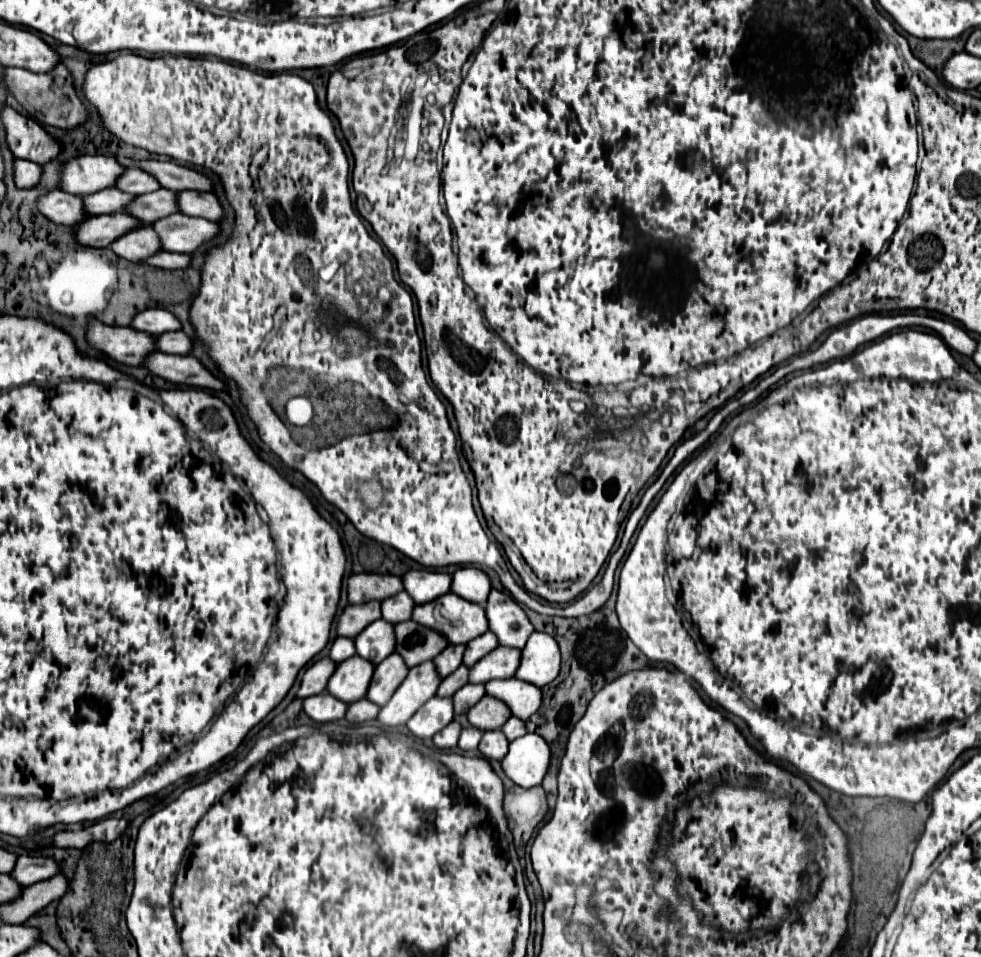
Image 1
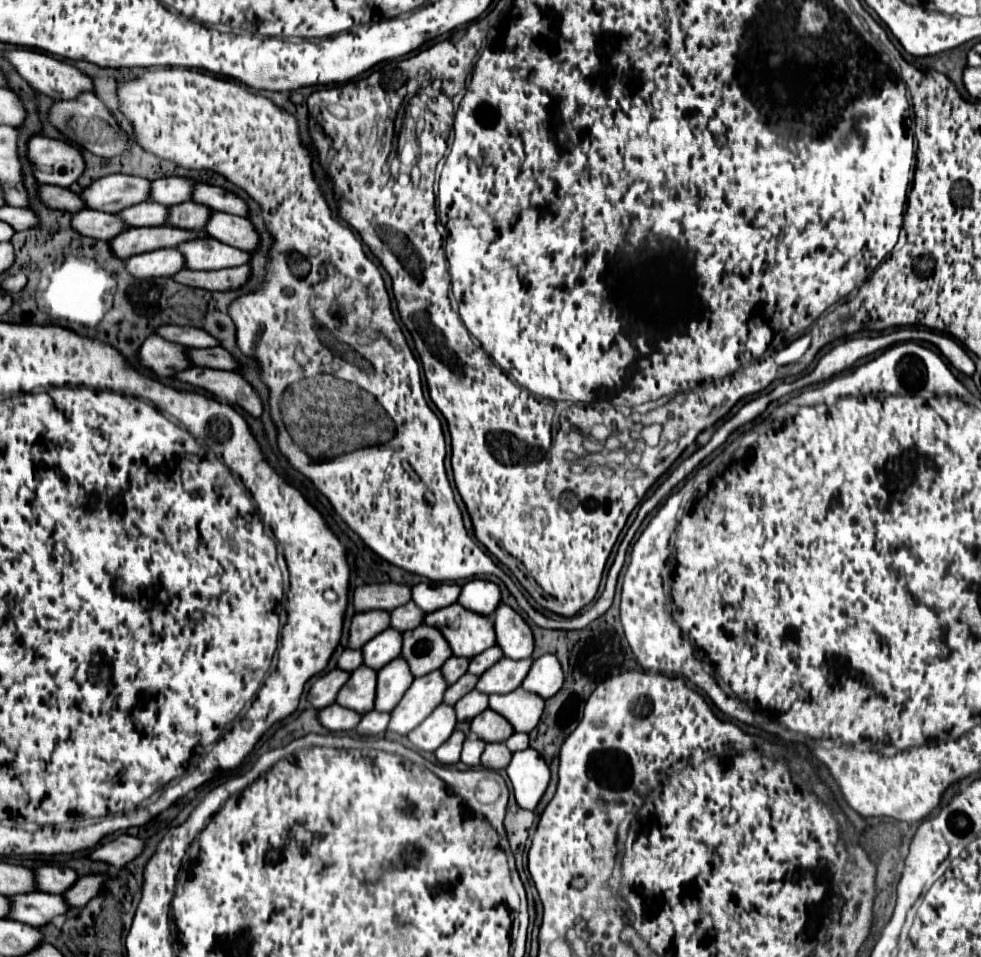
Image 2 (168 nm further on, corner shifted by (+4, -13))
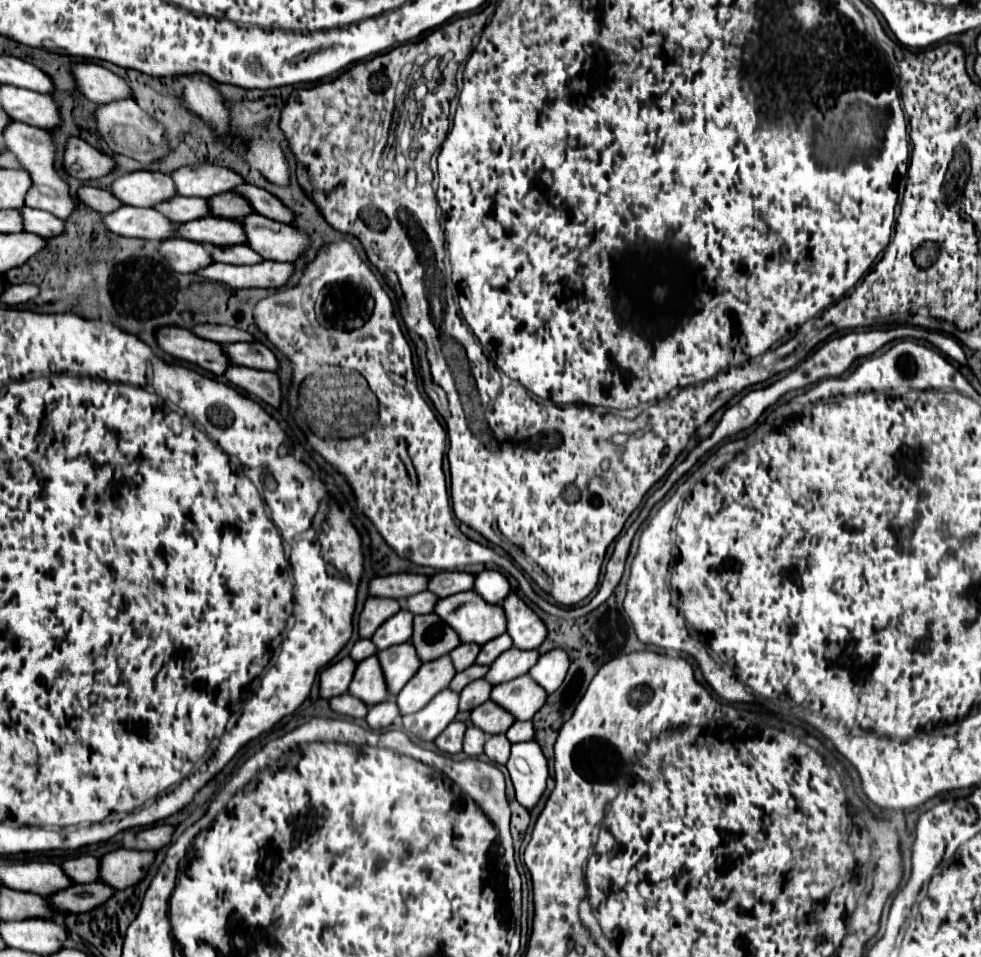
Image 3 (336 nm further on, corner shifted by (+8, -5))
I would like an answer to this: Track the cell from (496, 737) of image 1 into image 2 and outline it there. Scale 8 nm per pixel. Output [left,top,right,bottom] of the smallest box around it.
[482,742,512,770]

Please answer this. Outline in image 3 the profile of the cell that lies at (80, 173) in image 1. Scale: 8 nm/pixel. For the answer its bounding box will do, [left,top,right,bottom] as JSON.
[108,170,176,208]

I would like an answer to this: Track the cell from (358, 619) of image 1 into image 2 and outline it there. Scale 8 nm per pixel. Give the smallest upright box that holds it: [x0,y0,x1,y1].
[348,610,390,650]

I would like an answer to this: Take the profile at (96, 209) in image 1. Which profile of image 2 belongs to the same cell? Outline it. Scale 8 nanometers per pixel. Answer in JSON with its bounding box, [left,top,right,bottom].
[120,202,168,226]

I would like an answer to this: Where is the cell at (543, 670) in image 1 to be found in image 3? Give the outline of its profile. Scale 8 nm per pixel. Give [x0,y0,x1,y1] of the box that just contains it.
[530,650,568,694]

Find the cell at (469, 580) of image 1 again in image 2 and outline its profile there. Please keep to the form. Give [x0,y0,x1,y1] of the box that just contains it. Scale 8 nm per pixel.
[458,580,502,616]

